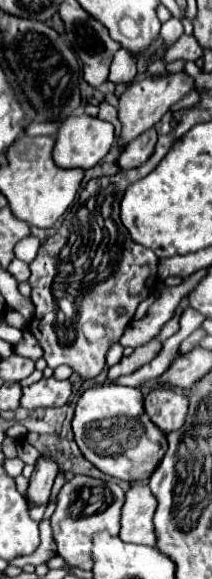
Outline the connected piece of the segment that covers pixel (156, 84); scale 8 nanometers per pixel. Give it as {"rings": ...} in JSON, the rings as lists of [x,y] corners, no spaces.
{"rings":[[[184,71],[180,73],[164,73],[160,77],[146,77],[140,83],[132,85],[128,91],[124,91],[118,101],[118,117],[122,123],[122,135],[120,135],[120,145],[132,141],[134,137],[142,135],[146,129],[154,127],[168,111],[174,103],[178,103],[180,99],[184,99],[194,87],[194,79],[190,75],[186,75]]]}

